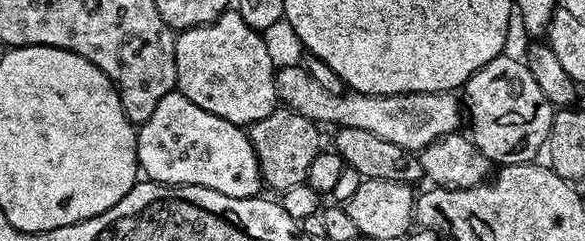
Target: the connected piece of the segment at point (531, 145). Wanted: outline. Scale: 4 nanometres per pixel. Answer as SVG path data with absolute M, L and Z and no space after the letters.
M508 57L490 60L490 64L474 72L470 86L472 99L466 106L472 109L472 143L487 156L489 163L517 166L533 161L535 154L545 149L554 107L542 96L542 88L530 76L528 65L519 57Z

